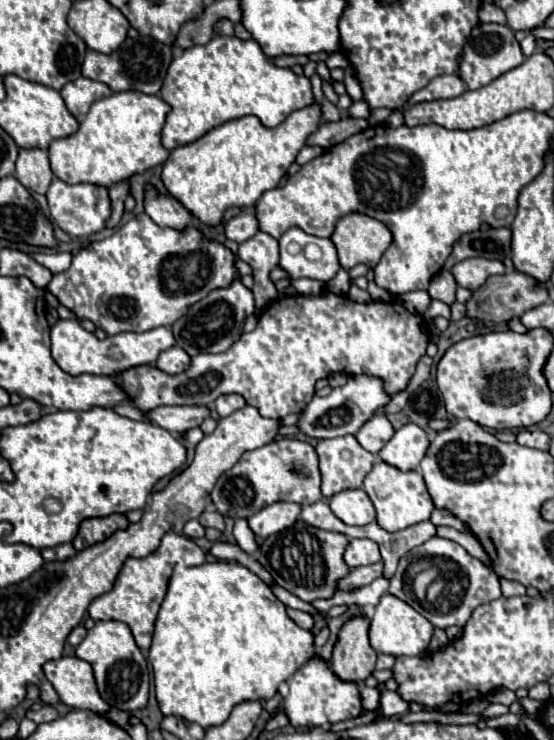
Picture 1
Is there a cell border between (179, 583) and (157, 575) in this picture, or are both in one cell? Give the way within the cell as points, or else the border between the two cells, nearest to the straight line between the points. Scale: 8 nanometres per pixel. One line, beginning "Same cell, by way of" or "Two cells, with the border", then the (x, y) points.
Two cells, with the border (147, 651), (152, 643), (154, 624), (156, 623), (163, 599), (166, 597), (173, 567), (180, 563)

